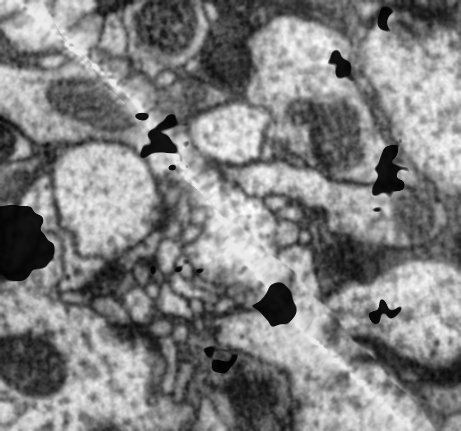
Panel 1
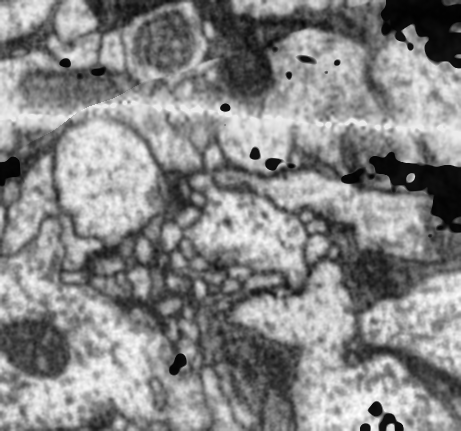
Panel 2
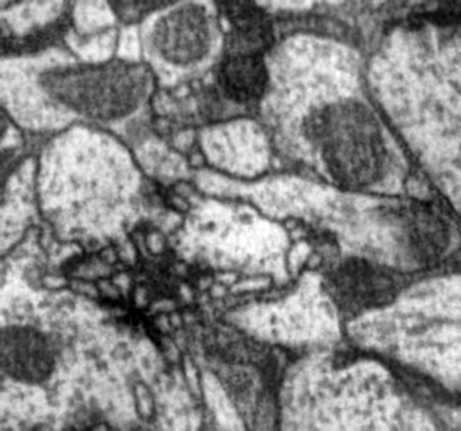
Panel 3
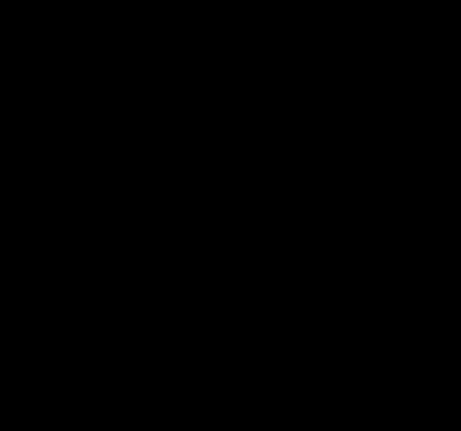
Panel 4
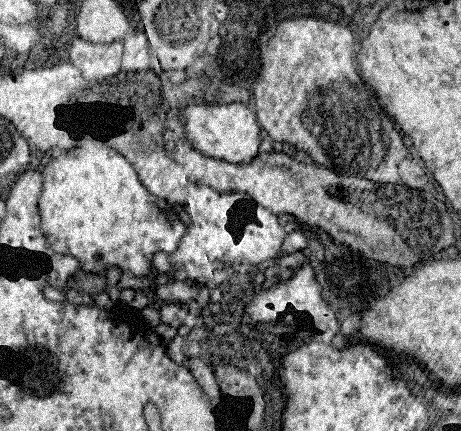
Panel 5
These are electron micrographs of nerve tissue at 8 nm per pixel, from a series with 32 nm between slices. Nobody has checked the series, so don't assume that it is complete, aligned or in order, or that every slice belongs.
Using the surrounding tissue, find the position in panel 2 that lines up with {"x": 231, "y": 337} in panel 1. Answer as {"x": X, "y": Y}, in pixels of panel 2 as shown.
{"x": 233, "y": 318}

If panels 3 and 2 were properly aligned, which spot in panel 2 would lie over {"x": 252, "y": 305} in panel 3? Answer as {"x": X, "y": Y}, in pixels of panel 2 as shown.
{"x": 268, "y": 301}

